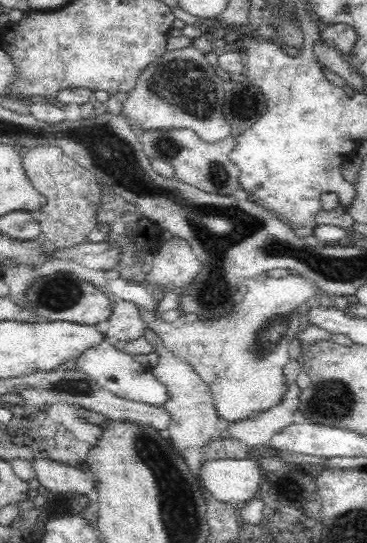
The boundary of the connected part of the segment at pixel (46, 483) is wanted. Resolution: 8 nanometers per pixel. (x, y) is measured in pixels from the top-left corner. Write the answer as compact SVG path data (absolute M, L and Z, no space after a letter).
M47 459L31 462L39 486L45 492L88 496L91 491L97 490L97 483L89 480L82 470Z

